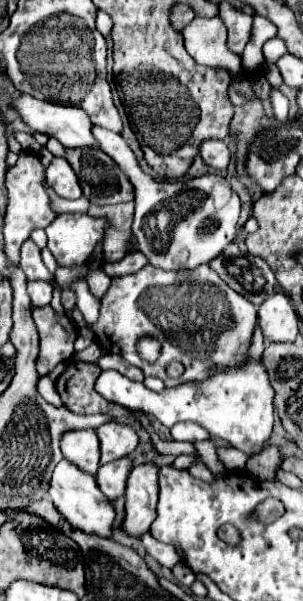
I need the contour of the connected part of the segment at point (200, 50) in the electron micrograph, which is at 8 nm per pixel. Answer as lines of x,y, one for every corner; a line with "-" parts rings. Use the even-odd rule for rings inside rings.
213,16
213,18
193,18
183,28
183,36
185,36
185,48
187,48
187,52
193,56
193,60
197,64
213,66
213,68
225,68
225,70
232,72
237,80
245,78
241,66
241,57
235,56
227,48
227,28
225,28
225,24
223,24
223,20
219,16

